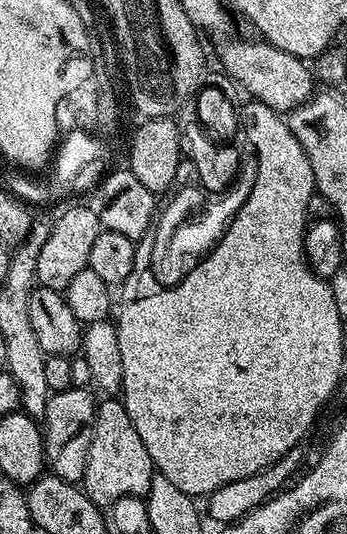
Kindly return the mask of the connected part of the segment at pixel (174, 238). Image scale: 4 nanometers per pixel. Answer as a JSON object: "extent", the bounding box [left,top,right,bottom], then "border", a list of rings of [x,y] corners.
{"extent":[148,160,258,288],"border":[[[246,160],[239,168],[233,187],[214,201],[204,201],[203,190],[194,185],[181,186],[178,192],[159,214],[154,227],[154,239],[150,249],[148,270],[156,278],[159,288],[175,287],[213,250],[230,220],[251,195],[258,165],[255,160]]]}

